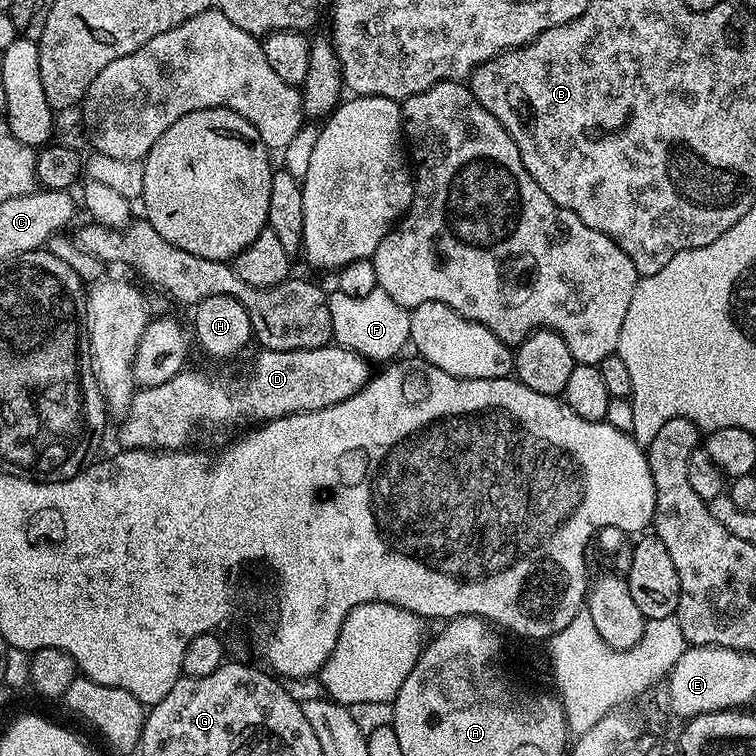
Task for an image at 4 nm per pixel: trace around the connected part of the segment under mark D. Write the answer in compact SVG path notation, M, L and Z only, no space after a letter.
M325 346L323 348L311 348L310 350L260 350L257 351L256 361L252 364L248 376L206 376L202 372L191 372L185 370L179 372L174 378L170 378L170 382L162 382L162 386L150 386L149 388L140 388L133 395L132 401L128 404L128 411L123 413L120 424L120 440L125 449L129 448L147 448L150 452L174 452L185 447L184 444L192 436L195 428L200 428L203 424L236 424L239 420L248 420L253 416L256 422L267 422L269 420L277 420L283 416L290 414L302 414L303 412L313 412L314 410L326 410L326 406L334 406L338 402L346 402L346 398L350 398L354 394L358 394L358 390L362 390L368 385L370 379L369 361L363 356L359 356L356 352L351 352L339 346Z

